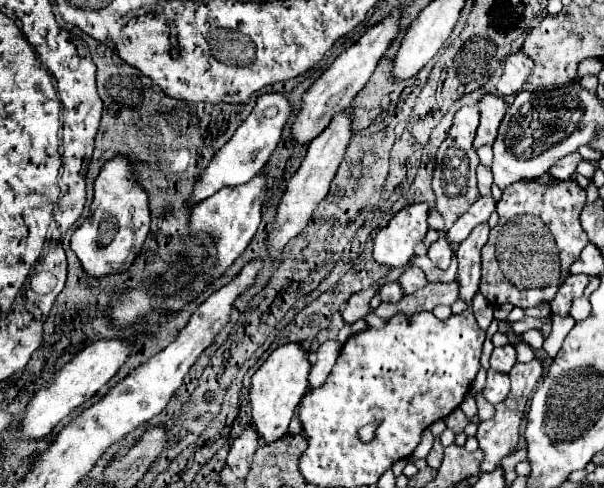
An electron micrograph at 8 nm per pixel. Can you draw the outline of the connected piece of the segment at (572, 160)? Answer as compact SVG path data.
M570 153L566 157L562 157L548 173L556 179L570 179L578 167L578 163L582 161L582 155L580 153Z

